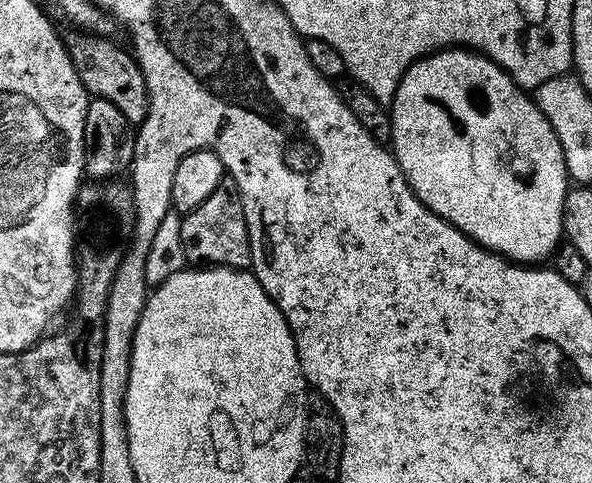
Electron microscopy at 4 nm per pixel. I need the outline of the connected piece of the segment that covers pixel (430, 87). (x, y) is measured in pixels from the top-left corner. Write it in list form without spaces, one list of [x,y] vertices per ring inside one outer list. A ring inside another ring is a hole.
[[[466,48],[426,54],[401,76],[389,109],[390,149],[425,208],[511,262],[539,264],[544,261],[542,258],[554,255],[564,237],[563,209],[569,189],[563,149],[534,97],[524,92],[492,58]]]

